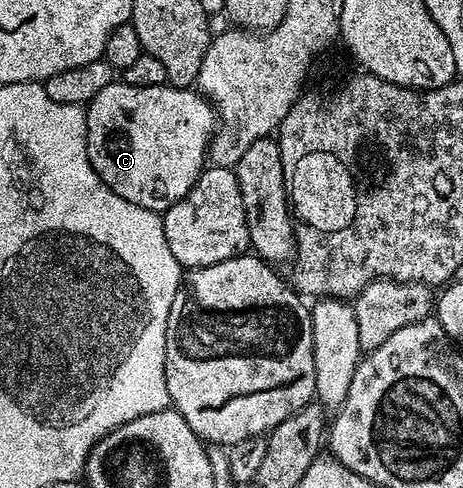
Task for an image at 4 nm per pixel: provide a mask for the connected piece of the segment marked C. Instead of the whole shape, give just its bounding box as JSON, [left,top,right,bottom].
[86,83,216,214]

